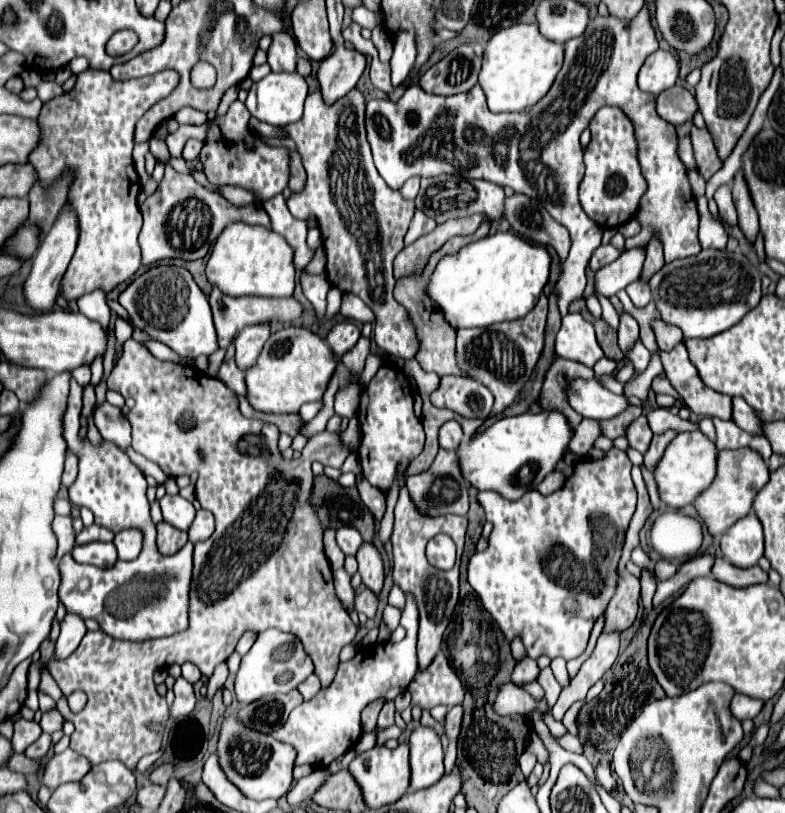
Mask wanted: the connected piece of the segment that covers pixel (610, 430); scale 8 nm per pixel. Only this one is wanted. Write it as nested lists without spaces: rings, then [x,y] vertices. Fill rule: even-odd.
[[[630,406],[630,410],[628,410],[626,414],[616,416],[616,418],[612,418],[612,420],[608,420],[608,422],[600,422],[600,424],[602,424],[604,434],[606,434],[608,438],[616,440],[616,438],[620,438],[620,436],[626,436],[628,426],[630,426],[630,424],[632,424],[636,418],[640,418],[642,414],[644,414],[644,412],[642,412],[642,408]]]

